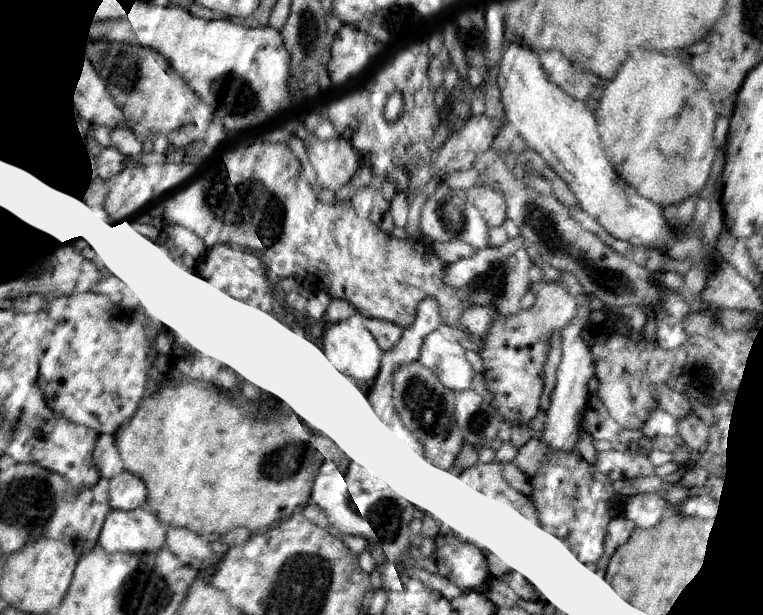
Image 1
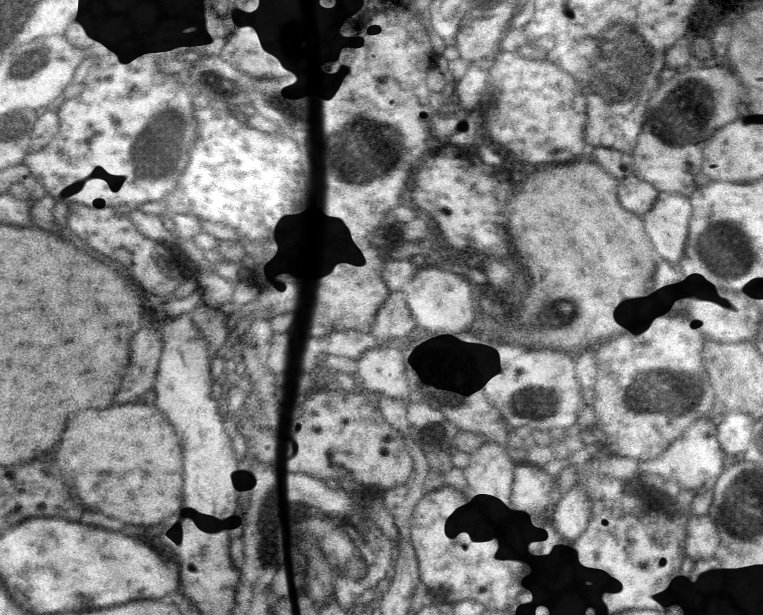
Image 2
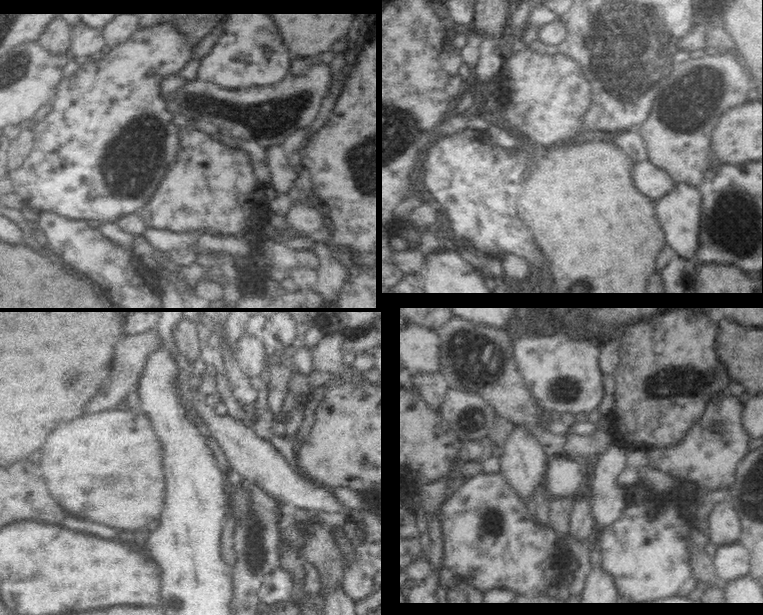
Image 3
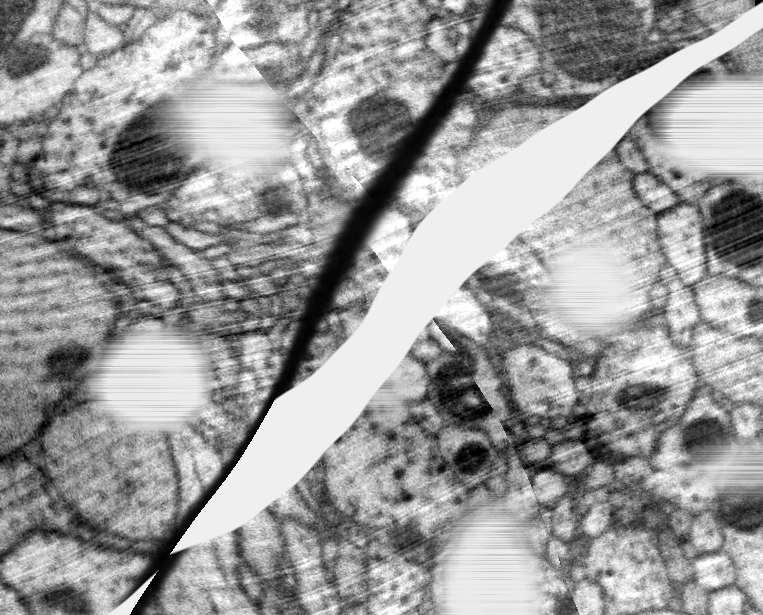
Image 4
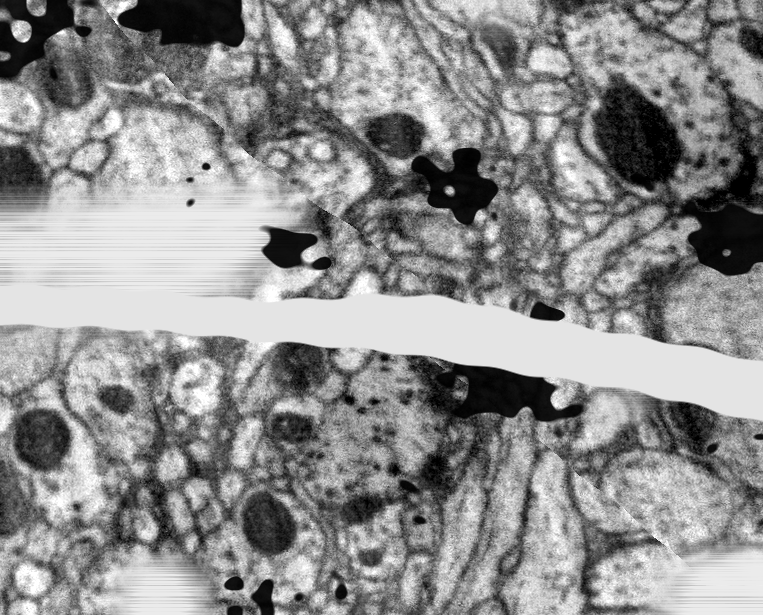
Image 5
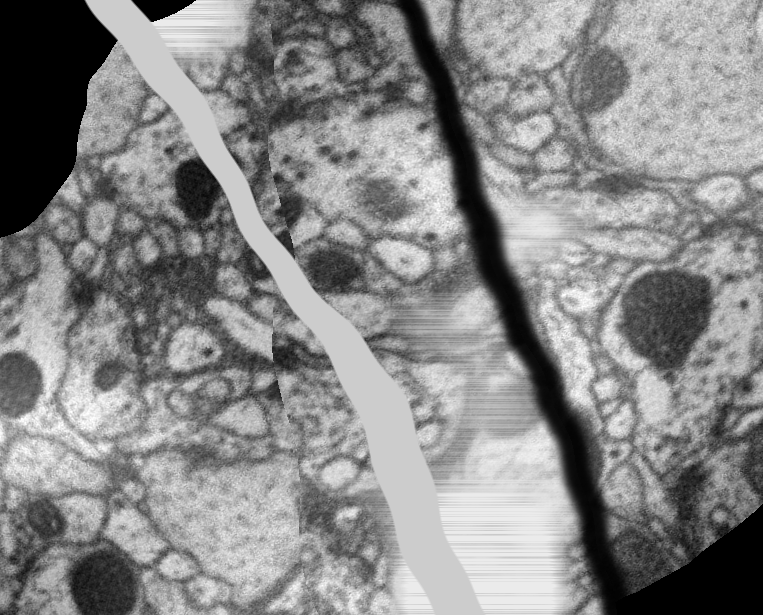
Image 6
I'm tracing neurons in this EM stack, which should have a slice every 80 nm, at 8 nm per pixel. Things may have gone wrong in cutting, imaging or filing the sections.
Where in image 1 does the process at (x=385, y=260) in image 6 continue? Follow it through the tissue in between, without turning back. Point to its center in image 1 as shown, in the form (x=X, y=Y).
(x=443, y=355)

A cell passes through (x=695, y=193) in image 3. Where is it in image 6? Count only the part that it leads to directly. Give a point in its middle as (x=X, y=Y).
(x=132, y=533)

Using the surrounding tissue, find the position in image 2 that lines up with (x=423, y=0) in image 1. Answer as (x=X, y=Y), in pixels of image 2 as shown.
(x=122, y=159)

